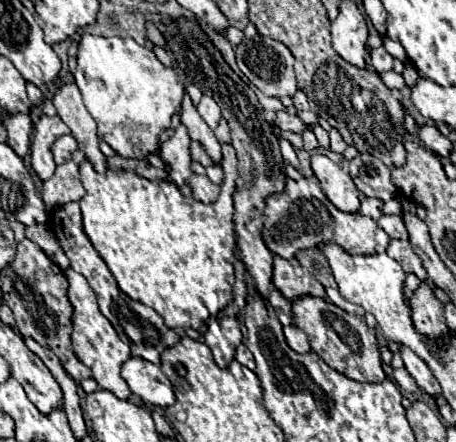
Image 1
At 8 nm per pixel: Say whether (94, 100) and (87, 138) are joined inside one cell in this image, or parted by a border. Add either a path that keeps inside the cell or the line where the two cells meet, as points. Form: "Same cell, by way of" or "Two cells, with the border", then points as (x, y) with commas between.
Two cells, with the border (72, 81), (79, 87), (85, 106), (87, 107), (89, 114), (93, 116), (95, 122), (97, 123), (97, 134), (100, 139)

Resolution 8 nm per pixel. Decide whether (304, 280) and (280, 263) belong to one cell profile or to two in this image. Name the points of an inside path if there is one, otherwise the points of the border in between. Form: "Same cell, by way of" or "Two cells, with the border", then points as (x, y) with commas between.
Same cell, by way of (303, 287), (290, 271)

